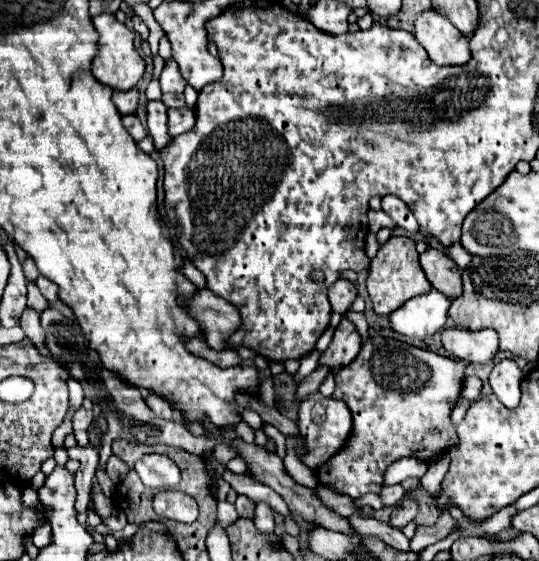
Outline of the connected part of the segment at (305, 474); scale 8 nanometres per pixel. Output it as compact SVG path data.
M287 438L287 456L285 456L285 470L287 474L303 484L303 486L309 486L309 488L315 488L319 484L319 480L315 478L315 472L311 468L307 468L297 456L295 456L295 438Z

